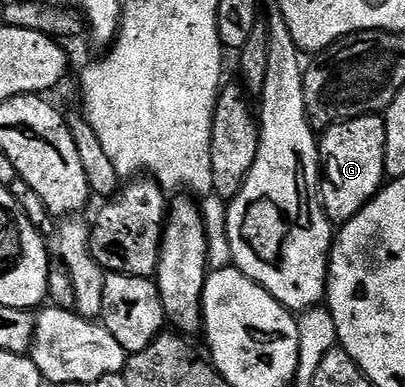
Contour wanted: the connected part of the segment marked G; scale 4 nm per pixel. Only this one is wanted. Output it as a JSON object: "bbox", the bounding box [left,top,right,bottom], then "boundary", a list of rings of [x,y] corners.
{"bbox":[319,115,386,222],"boundary":[[[381,115],[356,117],[340,121],[338,125],[324,130],[319,141],[319,161],[323,166],[323,180],[319,193],[323,198],[325,214],[330,222],[350,221],[365,204],[386,184],[385,176],[385,118]]]}

